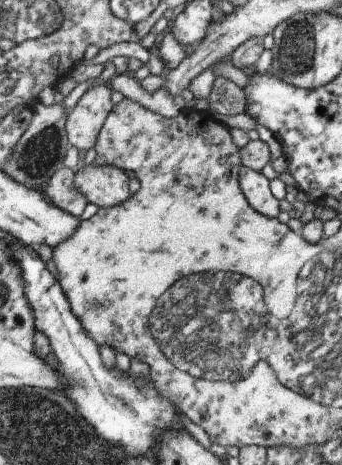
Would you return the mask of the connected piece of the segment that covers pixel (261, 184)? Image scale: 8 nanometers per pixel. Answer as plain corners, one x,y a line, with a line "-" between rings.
240,167
238,183
240,183
240,189
242,189
246,201
252,205
252,209
256,209
264,217
274,217
276,219
276,215
278,215
278,199
274,199
270,195
268,179
260,171

